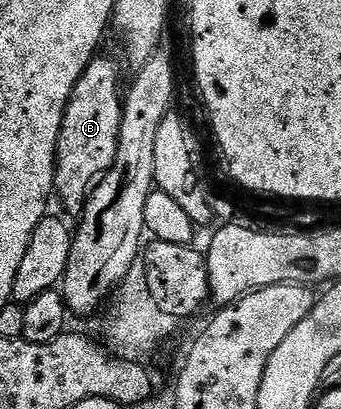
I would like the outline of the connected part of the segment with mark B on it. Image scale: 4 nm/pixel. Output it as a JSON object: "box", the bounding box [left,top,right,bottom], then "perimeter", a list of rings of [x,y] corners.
{"box":[54,56,124,216],"perimeter":[[[96,56],[85,68],[71,93],[61,124],[55,153],[54,197],[72,216],[83,212],[87,195],[115,163],[124,99],[119,98],[119,66],[111,58]]]}

